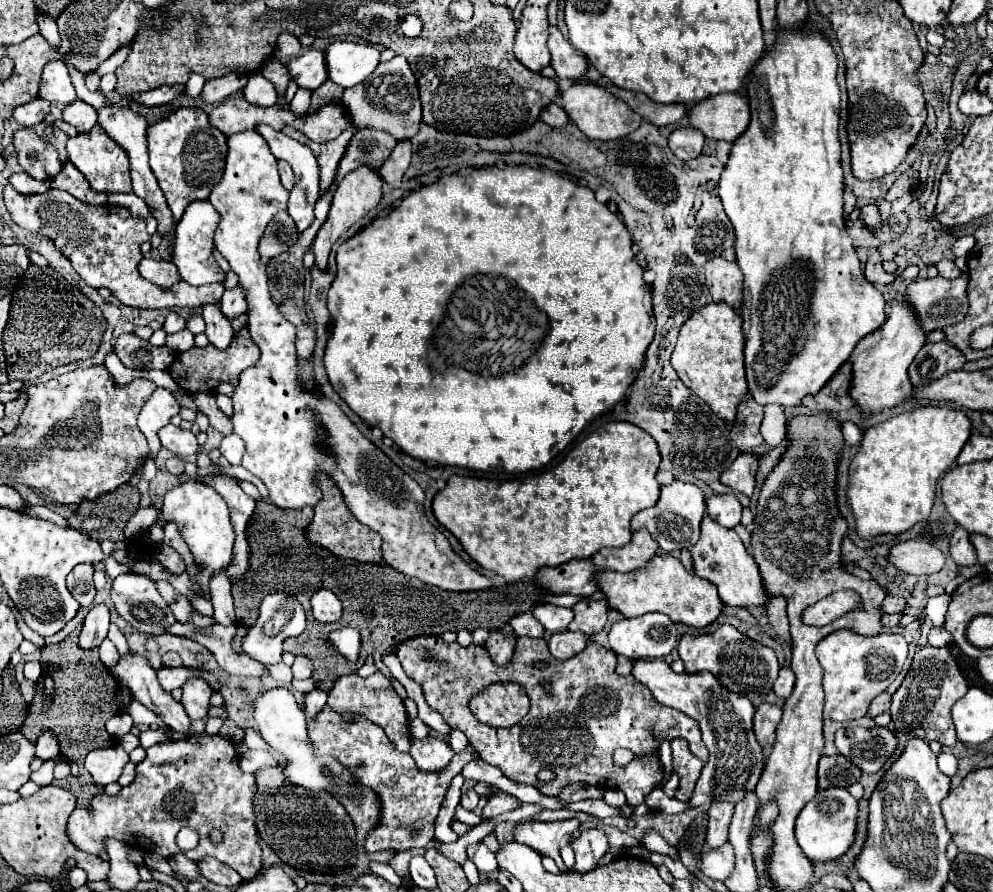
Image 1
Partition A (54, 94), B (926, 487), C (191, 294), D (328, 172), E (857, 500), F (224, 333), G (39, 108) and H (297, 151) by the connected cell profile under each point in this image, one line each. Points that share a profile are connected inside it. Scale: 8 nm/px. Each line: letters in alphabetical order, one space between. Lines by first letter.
A
B E
C
D
F
G
H

